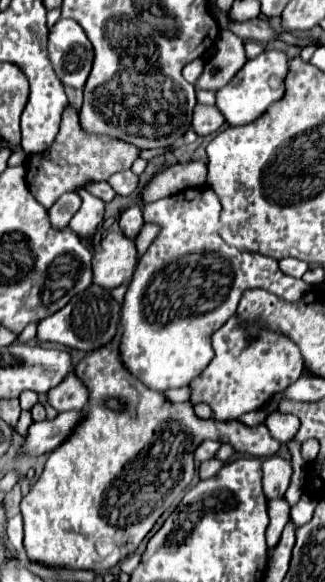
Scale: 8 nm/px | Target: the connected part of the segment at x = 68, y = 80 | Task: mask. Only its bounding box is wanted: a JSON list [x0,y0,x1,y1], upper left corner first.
[48,19,94,87]

